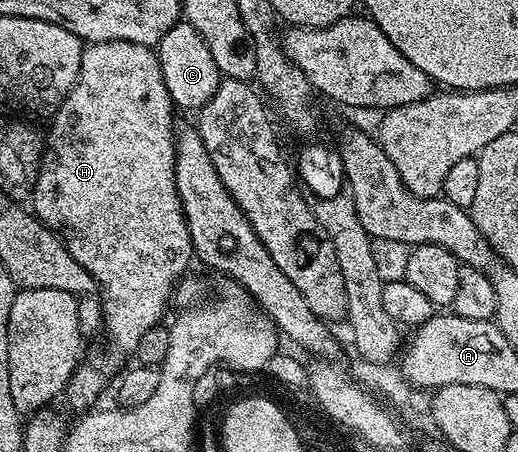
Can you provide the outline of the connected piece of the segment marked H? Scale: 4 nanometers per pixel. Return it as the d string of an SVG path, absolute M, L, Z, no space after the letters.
M114 40L113 42L101 42L100 44L87 44L83 49L83 61L75 88L65 98L50 121L51 133L45 136L45 151L39 170L39 178L33 185L35 192L35 205L33 211L47 227L58 232L63 243L66 244L69 254L93 274L96 285L101 289L101 303L103 305L103 328L105 336L111 339L111 344L119 352L134 353L144 337L145 332L158 325L167 312L167 303L173 300L175 285L183 279L187 268L193 261L193 249L191 246L191 235L187 229L187 222L183 218L183 207L179 201L179 191L175 185L175 150L177 147L177 132L171 127L175 120L171 117L173 103L171 94L163 81L163 71L159 65L158 55L146 44L134 44L125 40Z

